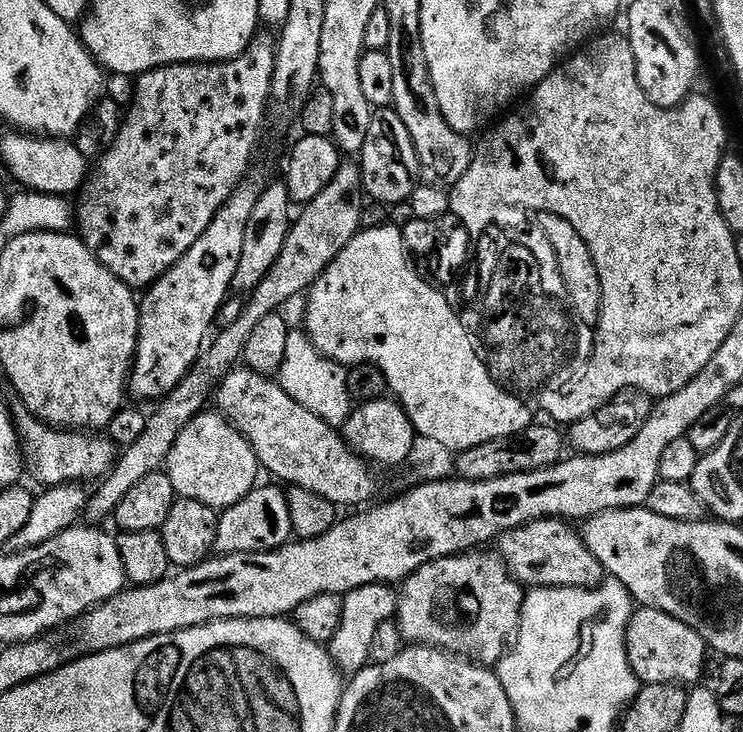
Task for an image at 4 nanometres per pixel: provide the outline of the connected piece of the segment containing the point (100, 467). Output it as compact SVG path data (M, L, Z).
M24 414L21 420L15 421L17 432L20 433L20 447L24 453L24 462L27 471L32 472L34 479L40 486L56 488L60 484L84 484L88 480L100 482L113 469L113 465L118 459L118 448L108 440L99 440L101 437L96 434L79 434L70 430L61 430L52 427L51 424L43 423L31 414Z

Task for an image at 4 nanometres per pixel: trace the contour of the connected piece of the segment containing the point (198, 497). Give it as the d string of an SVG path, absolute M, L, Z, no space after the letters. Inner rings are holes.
M202 411L178 435L168 456L166 471L179 499L223 510L232 508L252 493L258 484L256 475L261 475L262 469L243 434L223 416L210 411Z

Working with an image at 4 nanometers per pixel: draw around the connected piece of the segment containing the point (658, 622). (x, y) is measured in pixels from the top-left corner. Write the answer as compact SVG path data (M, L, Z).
M641 607L628 627L628 657L641 685L674 684L696 686L704 676L704 663L710 657L710 649L688 623L678 622L670 614L657 608Z

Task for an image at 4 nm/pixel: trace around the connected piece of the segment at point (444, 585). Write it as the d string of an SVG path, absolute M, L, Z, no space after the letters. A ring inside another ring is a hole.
M472 550L467 554L447 556L430 562L412 573L399 589L399 608L394 624L400 627L400 636L412 646L438 648L461 658L485 666L499 665L510 648L510 641L520 630L525 589L512 577L499 555L487 556L487 551Z

